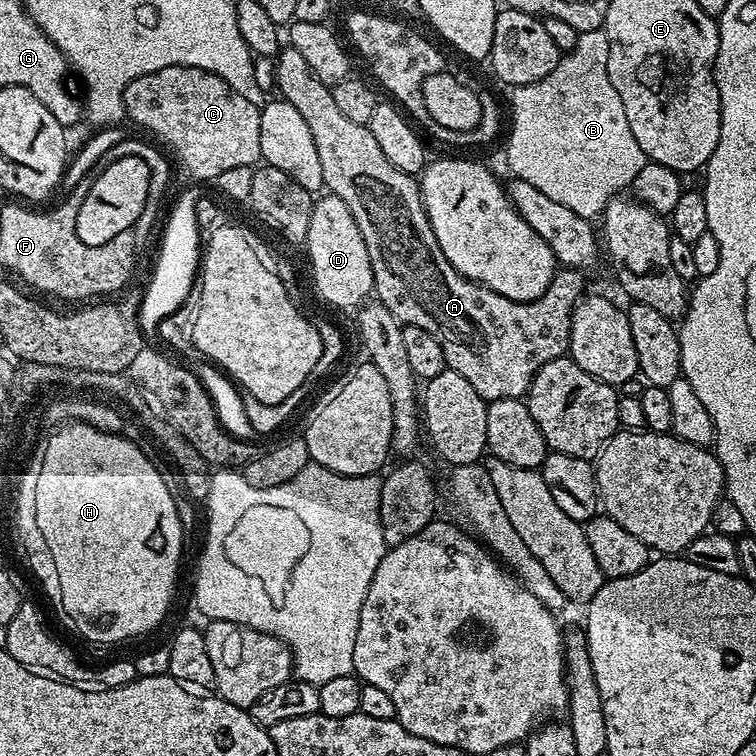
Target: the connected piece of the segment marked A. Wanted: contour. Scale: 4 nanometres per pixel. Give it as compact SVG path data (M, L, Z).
M290 46L281 47L274 57L274 63L275 91L290 102L290 106L302 114L306 126L310 126L314 146L318 146L324 188L350 206L350 214L354 214L354 222L358 222L358 230L362 230L362 242L366 242L366 254L370 254L370 266L374 270L375 299L384 304L401 325L422 326L422 330L434 334L442 346L445 365L462 374L462 378L466 378L466 382L470 382L470 386L474 386L484 400L491 402L502 398L518 400L527 397L534 374L538 374L546 362L568 351L572 312L586 292L584 280L580 277L583 275L577 269L564 268L557 271L542 298L514 302L458 274L458 270L446 262L446 254L442 254L442 246L438 246L438 238L434 238L430 218L420 197L419 183L387 160L367 124L350 122L350 118L345 118L338 111L331 87L312 73L298 50Z

